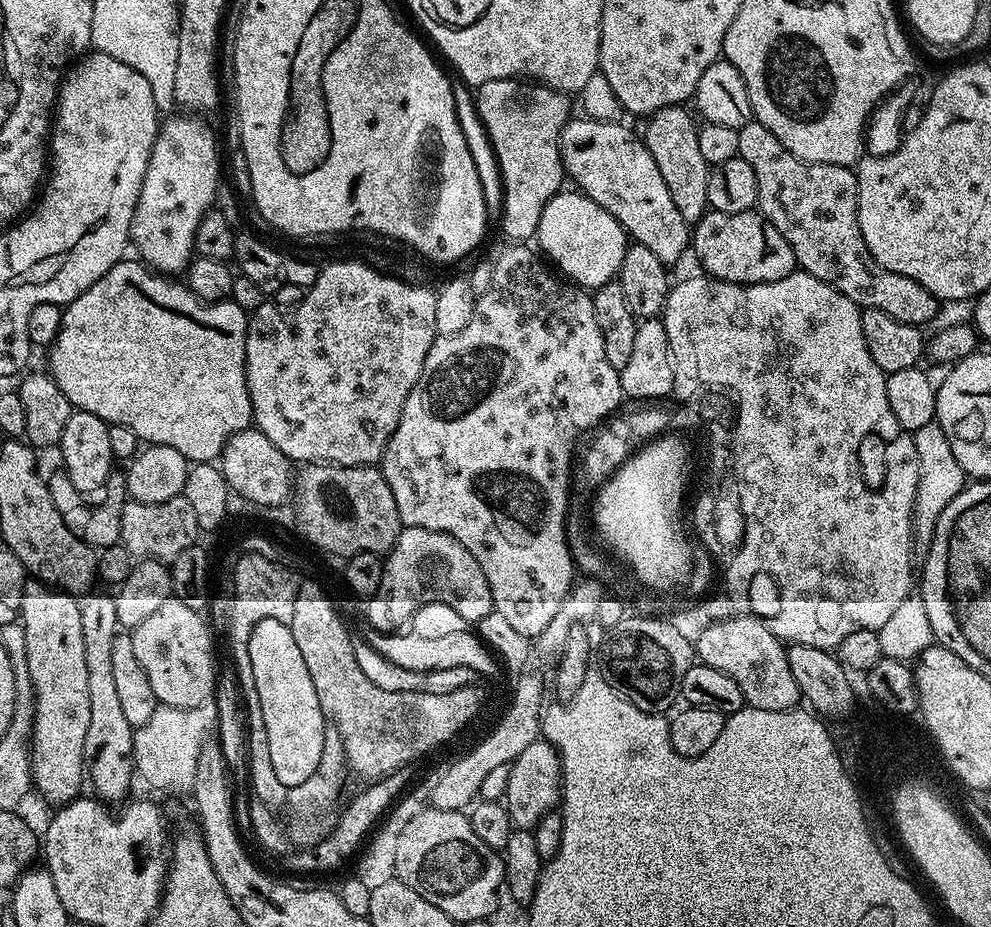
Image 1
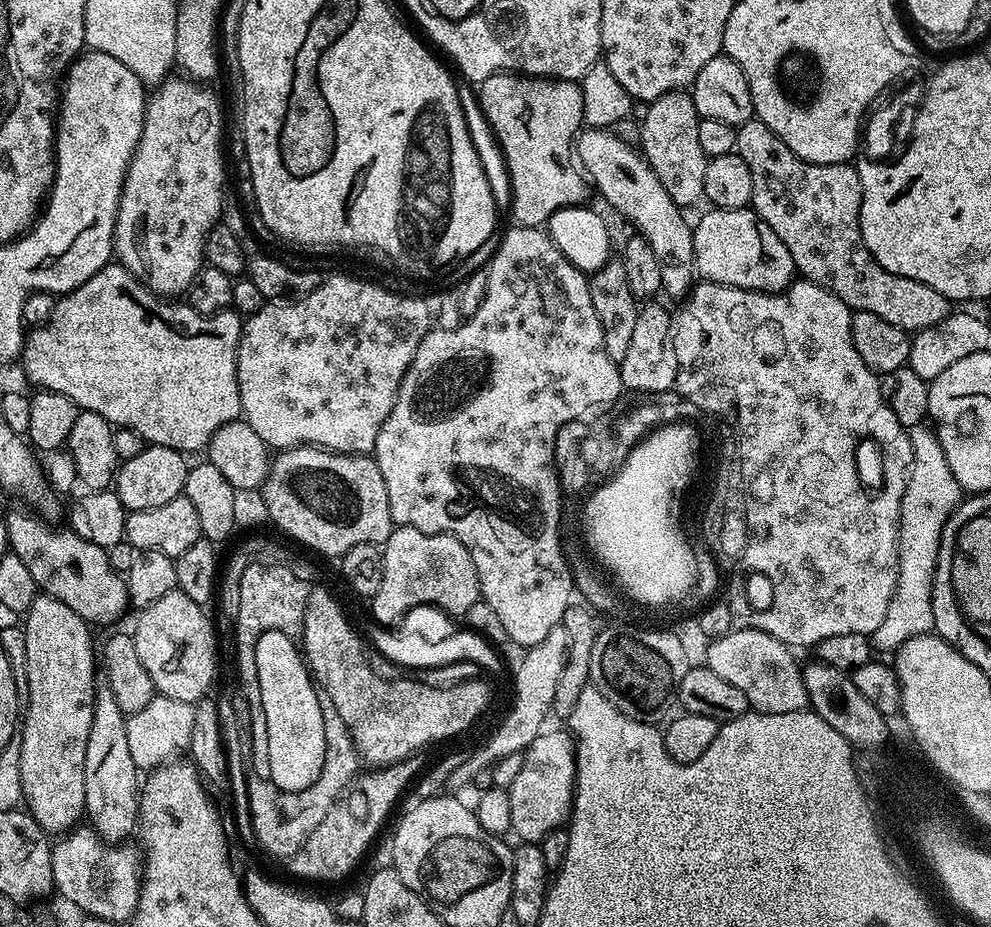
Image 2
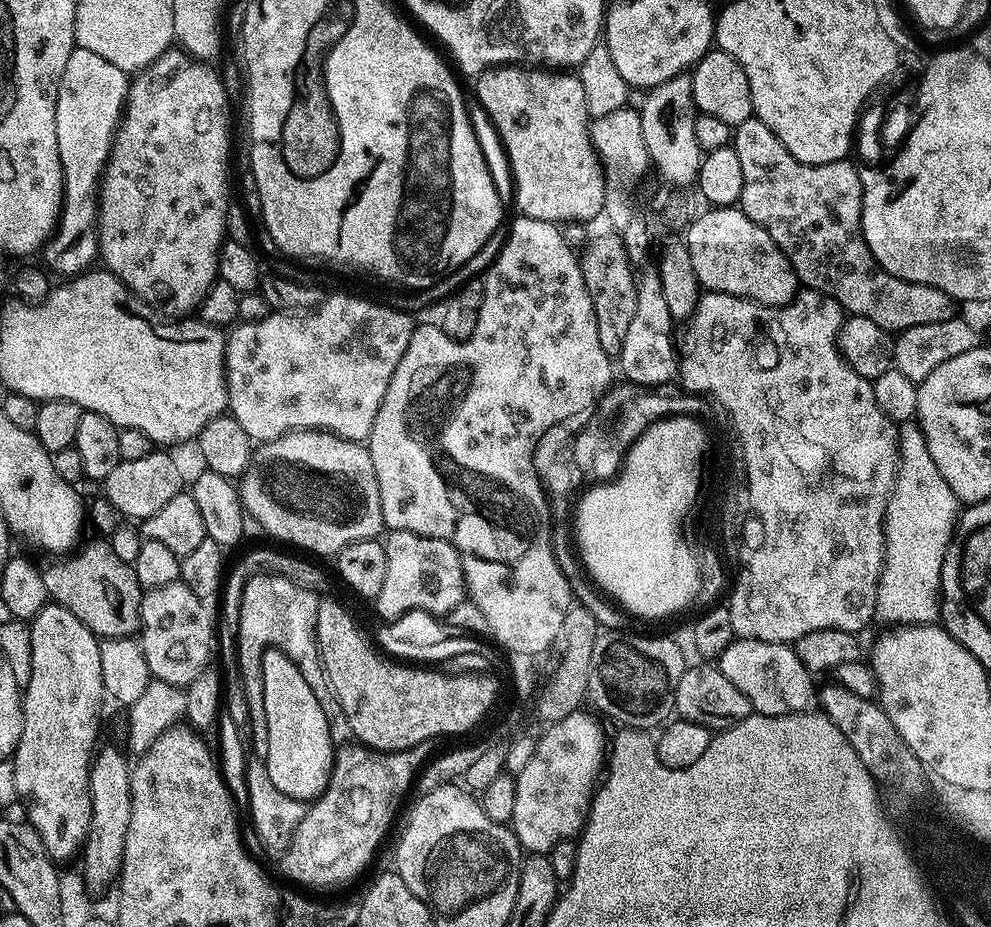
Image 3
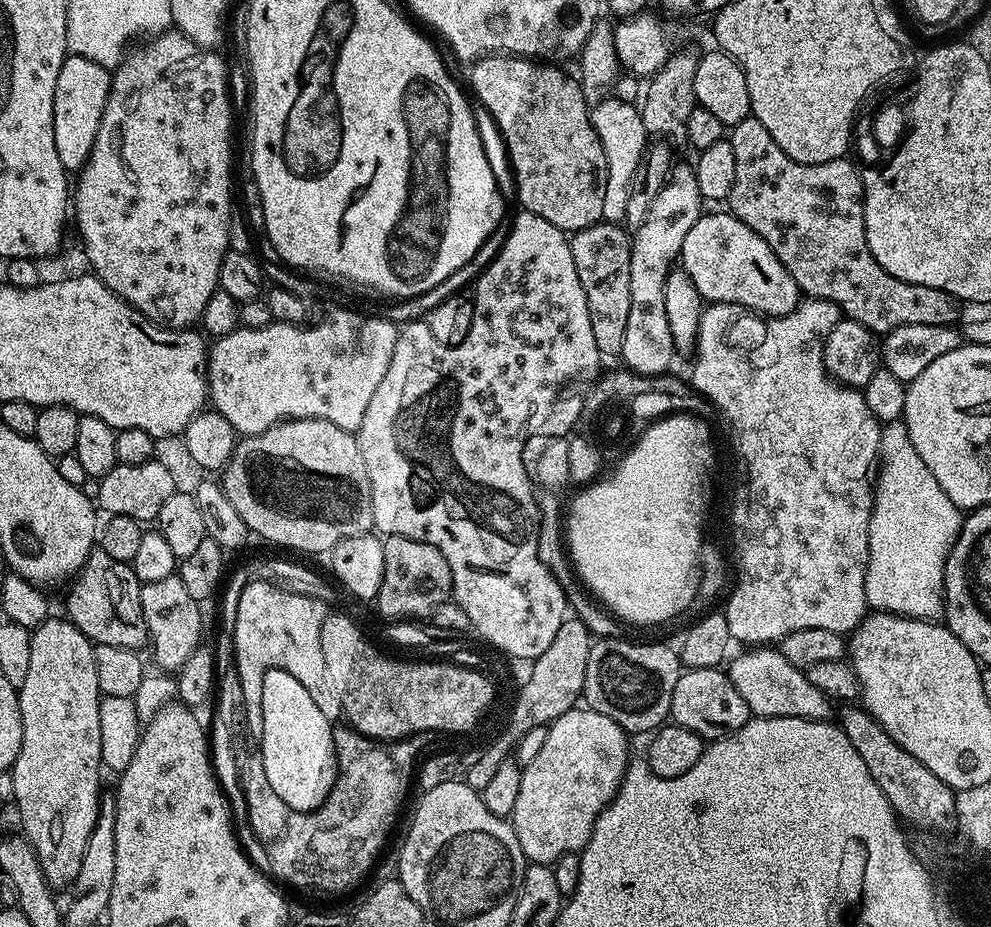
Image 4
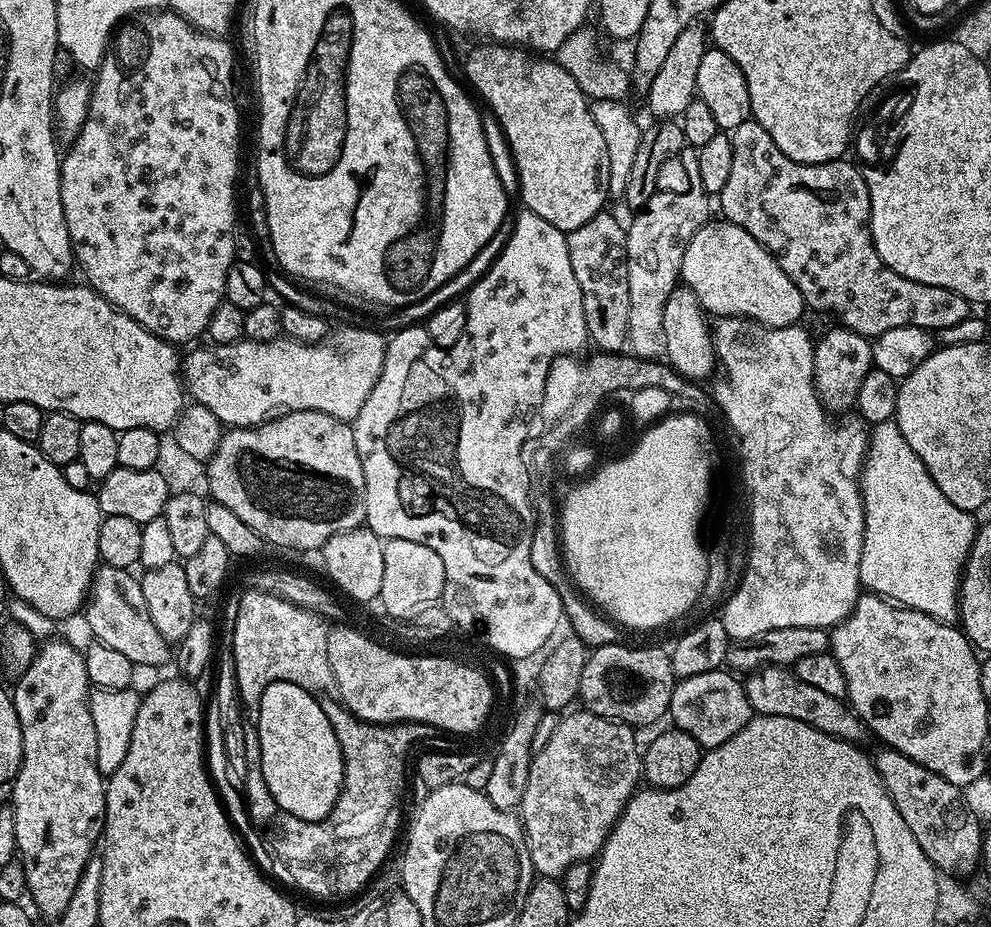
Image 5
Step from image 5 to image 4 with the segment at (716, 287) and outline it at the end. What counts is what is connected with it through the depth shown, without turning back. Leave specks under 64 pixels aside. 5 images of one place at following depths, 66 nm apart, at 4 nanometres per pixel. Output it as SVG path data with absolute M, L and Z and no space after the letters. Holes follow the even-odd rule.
M728 210L700 215L698 222L690 226L678 258L690 278L694 278L698 294L714 304L740 304L770 317L790 314L802 299L799 286L774 250Z

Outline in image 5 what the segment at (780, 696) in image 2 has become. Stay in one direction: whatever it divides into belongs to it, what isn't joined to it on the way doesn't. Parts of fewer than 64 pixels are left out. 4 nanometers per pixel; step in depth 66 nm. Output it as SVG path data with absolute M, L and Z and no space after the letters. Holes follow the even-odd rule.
M768 665L756 669L745 679L744 685L748 701L757 715L793 718L795 721L813 726L814 730L822 730L822 734L848 740L854 745L859 745L860 739L866 736L863 720L844 700L833 698L823 690L818 690L816 686L802 682L791 669L783 665Z

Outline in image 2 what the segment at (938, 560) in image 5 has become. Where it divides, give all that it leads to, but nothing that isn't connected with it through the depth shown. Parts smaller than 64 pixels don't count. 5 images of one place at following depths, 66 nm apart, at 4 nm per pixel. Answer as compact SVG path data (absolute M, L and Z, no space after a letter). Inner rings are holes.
M923 423L909 428L908 437L912 443L912 469L908 472L900 507L898 578L890 606L886 606L885 618L870 636L871 647L877 653L895 653L910 638L933 631L932 579L940 553L940 535L949 514L956 511L962 499L960 483L958 478L954 478L946 462L935 431L927 423Z

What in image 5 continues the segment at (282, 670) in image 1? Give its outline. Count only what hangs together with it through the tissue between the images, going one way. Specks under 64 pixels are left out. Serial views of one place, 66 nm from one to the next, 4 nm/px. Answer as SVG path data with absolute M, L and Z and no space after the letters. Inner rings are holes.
M275 680L270 686L266 686L266 690L262 694L262 702L258 710L258 718L254 721L257 728L258 739L261 742L262 756L262 777L266 780L270 794L273 795L273 801L277 809L285 816L293 816L294 818L302 818L306 822L318 822L322 818L326 818L326 814L330 814L330 810L334 810L334 802L338 802L338 794L344 785L344 750L340 746L340 737L334 734L334 726L330 726L330 718L326 718L323 703L313 695L309 689L298 686L289 680Z

